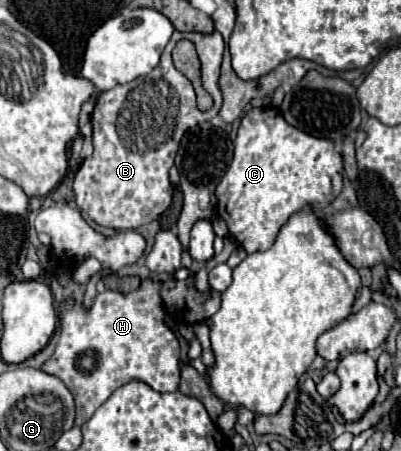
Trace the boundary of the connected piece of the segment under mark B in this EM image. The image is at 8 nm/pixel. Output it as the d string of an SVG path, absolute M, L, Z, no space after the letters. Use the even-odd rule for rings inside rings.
M175 30L155 70L129 84L103 90L99 94L91 114L95 150L89 158L83 160L73 182L75 202L79 210L87 212L95 222L103 226L131 230L157 220L169 208L173 196L169 182L169 168L173 166L173 132L177 132L177 128L191 128L217 116L221 106L217 76L223 46L223 38L217 30L211 34ZM181 38L191 40L197 48L203 88L213 98L213 106L205 112L197 108L193 84L173 66L171 60L171 50Z

